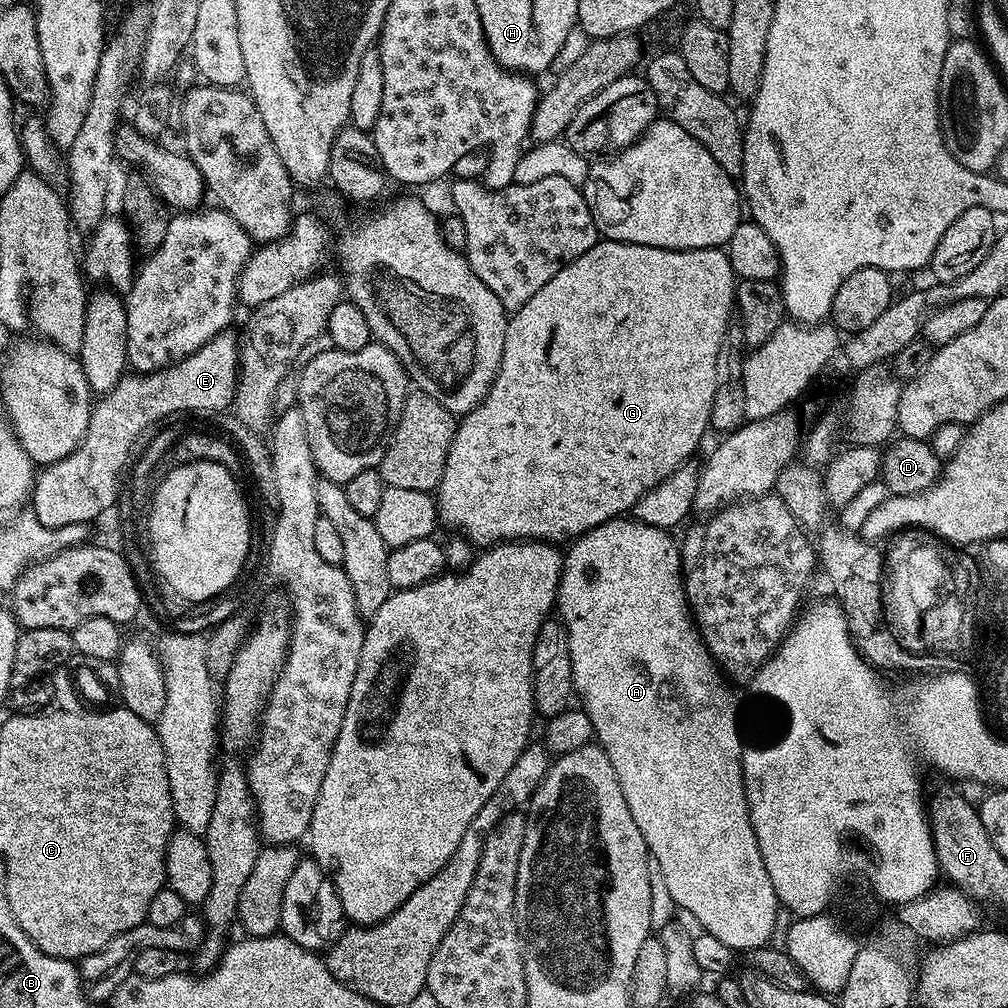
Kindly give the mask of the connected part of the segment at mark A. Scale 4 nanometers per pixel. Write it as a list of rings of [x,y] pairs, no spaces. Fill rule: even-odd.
[[[617,518],[608,520],[602,526],[598,526],[594,530],[590,530],[586,534],[575,537],[571,541],[569,552],[563,553],[564,569],[560,575],[560,585],[556,591],[555,611],[558,613],[558,619],[563,624],[568,641],[570,642],[570,666],[572,667],[572,687],[574,689],[575,699],[580,700],[579,707],[590,718],[592,723],[591,735],[594,737],[595,743],[599,744],[600,749],[606,754],[606,758],[610,758],[610,766],[614,766],[614,774],[618,774],[618,786],[622,786],[622,798],[626,798],[626,806],[630,806],[630,814],[634,814],[634,822],[638,822],[638,830],[642,830],[642,838],[648,847],[649,857],[654,861],[655,871],[664,879],[664,888],[668,891],[668,896],[681,908],[684,912],[689,912],[694,919],[701,925],[703,931],[714,934],[714,938],[718,938],[718,942],[726,942],[726,946],[730,946],[733,950],[751,950],[753,948],[762,948],[769,943],[768,940],[772,936],[772,931],[777,931],[778,917],[782,912],[782,905],[774,894],[774,886],[770,882],[770,874],[766,874],[766,865],[762,863],[762,850],[758,850],[758,838],[754,838],[754,826],[750,822],[750,810],[746,802],[746,790],[744,789],[744,779],[742,778],[742,754],[744,753],[745,741],[742,739],[742,724],[740,728],[740,712],[736,709],[736,696],[732,693],[733,685],[729,683],[723,672],[716,664],[716,659],[708,652],[704,640],[700,636],[700,629],[696,627],[696,622],[692,618],[692,609],[688,607],[688,595],[684,592],[684,569],[680,567],[680,545],[674,539],[671,531],[655,528],[649,524],[643,524],[641,520],[635,518]]]

